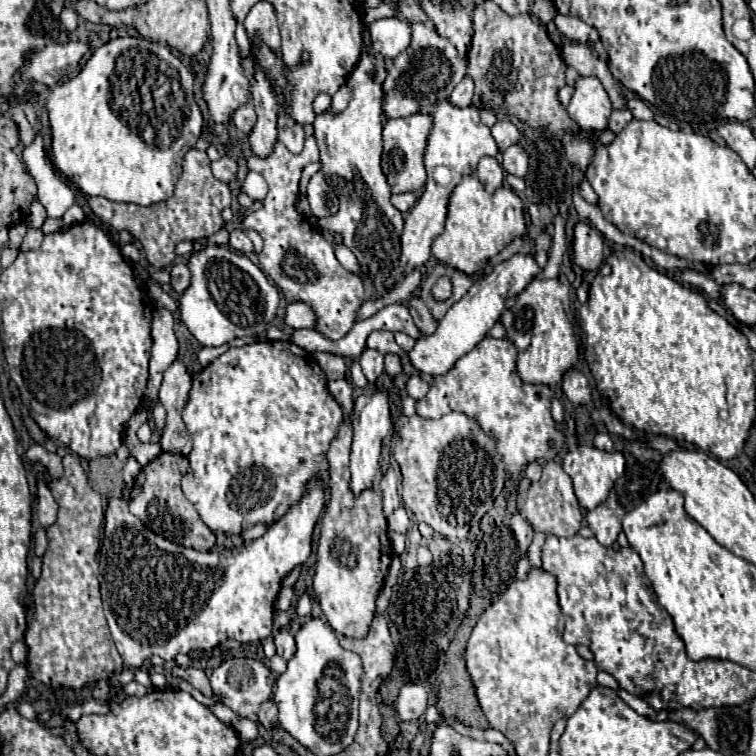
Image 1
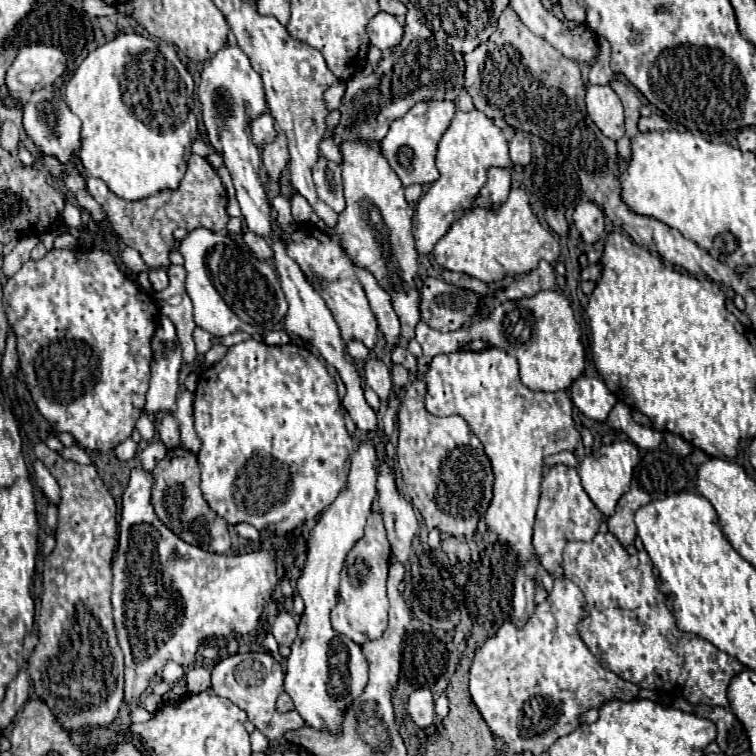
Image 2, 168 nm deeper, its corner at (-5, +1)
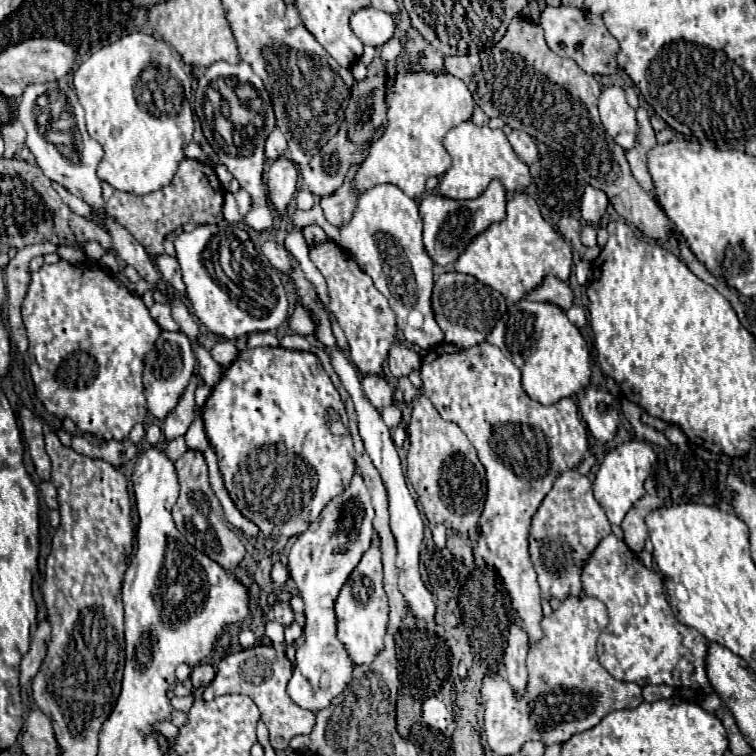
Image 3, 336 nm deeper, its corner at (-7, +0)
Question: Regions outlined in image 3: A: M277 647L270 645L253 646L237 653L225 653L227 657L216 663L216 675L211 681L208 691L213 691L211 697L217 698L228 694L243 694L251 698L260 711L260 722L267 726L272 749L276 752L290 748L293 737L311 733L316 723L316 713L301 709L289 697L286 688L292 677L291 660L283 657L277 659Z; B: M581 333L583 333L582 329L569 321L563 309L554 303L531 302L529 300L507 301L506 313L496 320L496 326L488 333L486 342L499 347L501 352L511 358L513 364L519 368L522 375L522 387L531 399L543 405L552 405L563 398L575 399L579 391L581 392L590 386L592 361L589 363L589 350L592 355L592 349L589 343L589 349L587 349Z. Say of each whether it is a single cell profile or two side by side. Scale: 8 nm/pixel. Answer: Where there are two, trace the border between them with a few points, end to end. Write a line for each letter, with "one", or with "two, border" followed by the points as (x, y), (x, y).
A: one
B: one

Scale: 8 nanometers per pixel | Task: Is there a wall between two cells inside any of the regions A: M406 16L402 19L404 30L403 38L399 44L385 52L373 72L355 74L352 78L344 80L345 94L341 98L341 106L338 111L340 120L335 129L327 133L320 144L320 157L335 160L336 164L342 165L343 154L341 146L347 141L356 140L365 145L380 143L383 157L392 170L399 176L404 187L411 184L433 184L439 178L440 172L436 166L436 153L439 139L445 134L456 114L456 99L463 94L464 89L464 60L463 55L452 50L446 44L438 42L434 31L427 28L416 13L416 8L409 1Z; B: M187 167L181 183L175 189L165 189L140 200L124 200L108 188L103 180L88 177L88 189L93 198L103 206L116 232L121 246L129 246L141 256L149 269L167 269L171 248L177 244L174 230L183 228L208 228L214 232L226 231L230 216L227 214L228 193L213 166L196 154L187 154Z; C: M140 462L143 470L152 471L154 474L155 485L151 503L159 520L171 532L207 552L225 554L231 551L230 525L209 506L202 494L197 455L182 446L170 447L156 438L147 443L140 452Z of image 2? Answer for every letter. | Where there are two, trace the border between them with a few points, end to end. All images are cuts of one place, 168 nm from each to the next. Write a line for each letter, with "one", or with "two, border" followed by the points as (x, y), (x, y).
A: two, border (455, 101), (437, 98), (417, 100), (390, 124), (380, 143)
B: one
C: two, border (169, 446), (165, 456), (152, 471)

